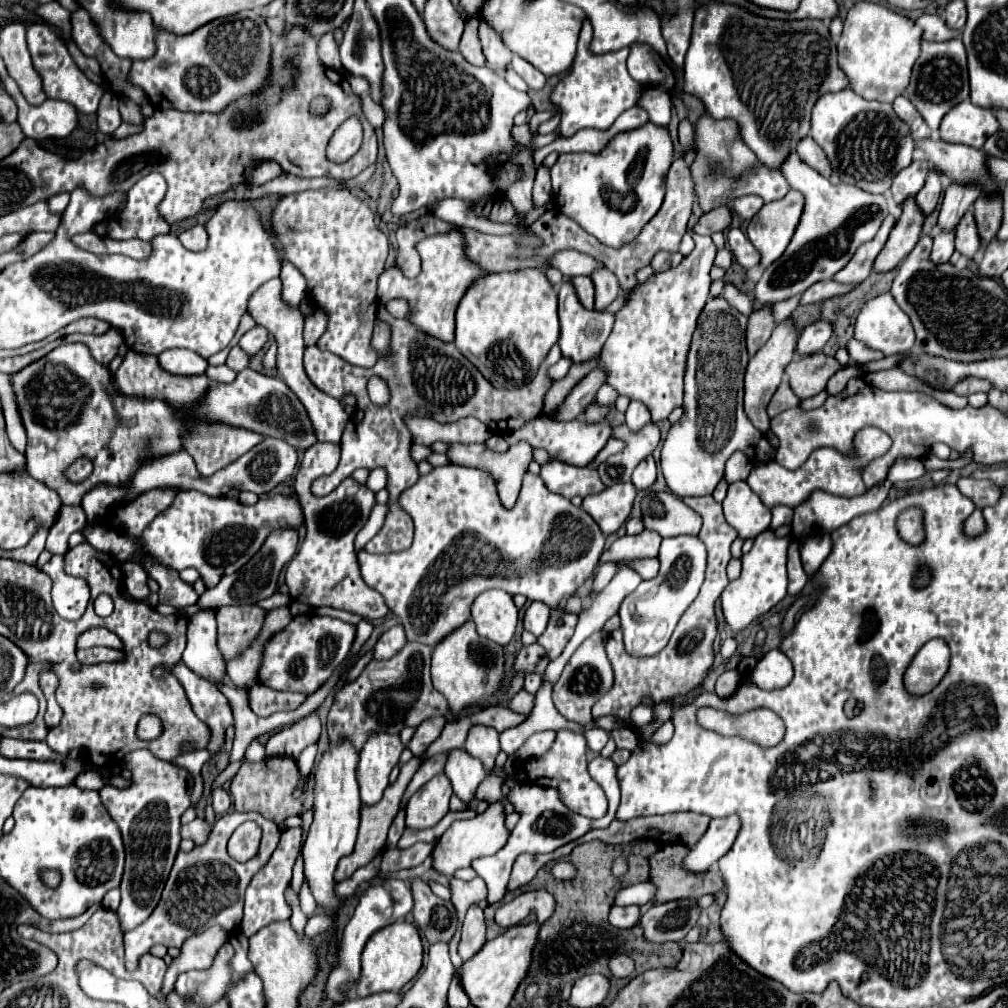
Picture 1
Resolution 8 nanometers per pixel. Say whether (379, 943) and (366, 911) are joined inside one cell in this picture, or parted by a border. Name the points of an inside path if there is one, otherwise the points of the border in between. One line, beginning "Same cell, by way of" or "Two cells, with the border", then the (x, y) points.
Two cells, with the border (352, 990), (360, 979), (361, 953), (369, 937), (372, 937), (373, 933), (376, 933), (379, 929), (392, 925), (395, 921), (407, 919)

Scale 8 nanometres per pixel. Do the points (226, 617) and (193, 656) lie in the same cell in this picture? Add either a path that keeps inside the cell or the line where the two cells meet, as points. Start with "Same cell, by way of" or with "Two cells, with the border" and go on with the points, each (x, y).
Two cells, with the border (217, 609), (217, 647), (219, 648), (222, 658), (225, 660), (226, 664)

